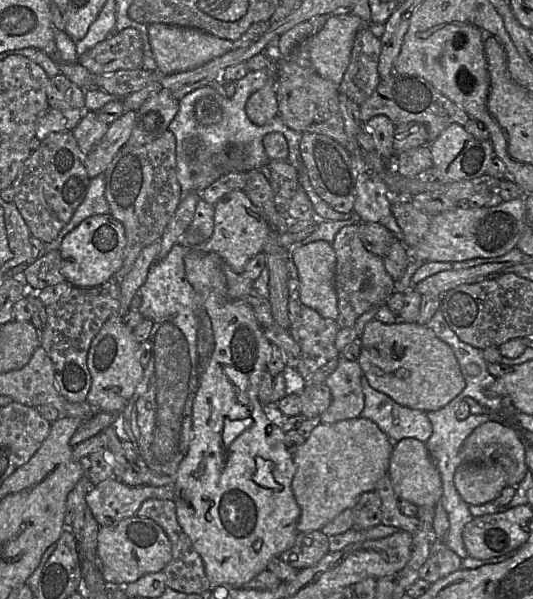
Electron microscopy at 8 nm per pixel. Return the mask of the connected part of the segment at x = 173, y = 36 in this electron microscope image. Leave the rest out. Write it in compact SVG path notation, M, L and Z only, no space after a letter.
M164 23L148 25L148 37L157 68L165 75L196 69L233 50L233 41L218 38L199 29Z

